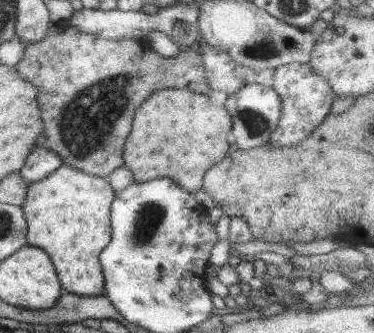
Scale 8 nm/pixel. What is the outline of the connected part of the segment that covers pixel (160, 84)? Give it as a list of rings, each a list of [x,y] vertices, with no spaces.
[[[66,21],[57,25],[57,31],[49,32],[41,41],[25,45],[23,56],[16,63],[17,73],[39,89],[39,111],[43,119],[43,133],[35,139],[37,147],[45,147],[57,154],[63,164],[83,173],[100,178],[121,167],[121,153],[125,137],[131,129],[135,109],[149,93],[165,88],[188,88],[192,92],[208,95],[210,88],[204,78],[199,52],[181,48],[177,56],[165,58],[150,49],[145,41],[136,38],[105,39],[97,35],[78,33]]]

